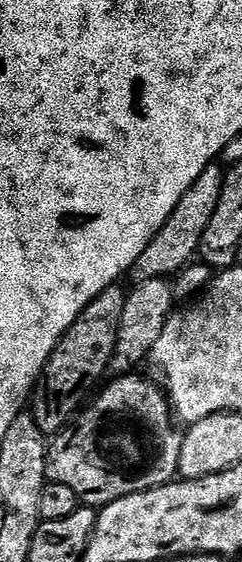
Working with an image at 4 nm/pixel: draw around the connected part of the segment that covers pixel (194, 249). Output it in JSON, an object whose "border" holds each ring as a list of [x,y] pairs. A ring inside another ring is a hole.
{"border":[[[211,166],[204,170],[204,174],[200,174],[200,178],[196,178],[196,182],[192,182],[192,186],[188,186],[188,194],[184,194],[184,198],[180,198],[180,202],[176,206],[176,210],[172,210],[168,222],[164,222],[164,226],[154,235],[152,242],[148,242],[144,254],[140,254],[136,268],[137,271],[143,272],[141,274],[143,277],[173,277],[198,256],[198,243],[200,238],[204,238],[204,230],[208,230],[208,222],[212,222],[212,213],[216,211],[216,202],[220,202],[220,190],[224,190],[225,177],[225,171],[221,167]]]}

